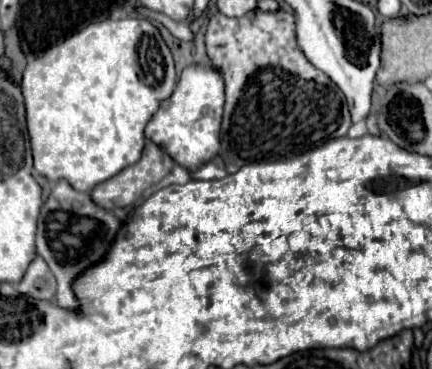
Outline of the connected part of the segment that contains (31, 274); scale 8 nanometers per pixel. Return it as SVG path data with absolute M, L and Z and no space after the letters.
M39 256L33 260L33 264L25 272L23 280L17 284L17 290L23 296L35 298L35 300L53 300L55 280L53 280L53 274L49 272L45 260L41 260Z

